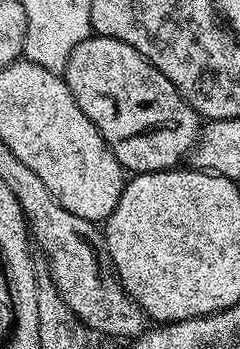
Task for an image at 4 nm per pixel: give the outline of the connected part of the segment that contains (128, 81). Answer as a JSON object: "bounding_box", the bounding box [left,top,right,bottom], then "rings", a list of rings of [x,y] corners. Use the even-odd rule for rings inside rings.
{"bounding_box":[62,35,202,174],"rings":[[[90,35],[71,45],[62,75],[74,102],[94,122],[128,174],[175,169],[200,137],[202,118],[138,50],[113,36]],[[180,160],[180,161],[179,161]]]}

